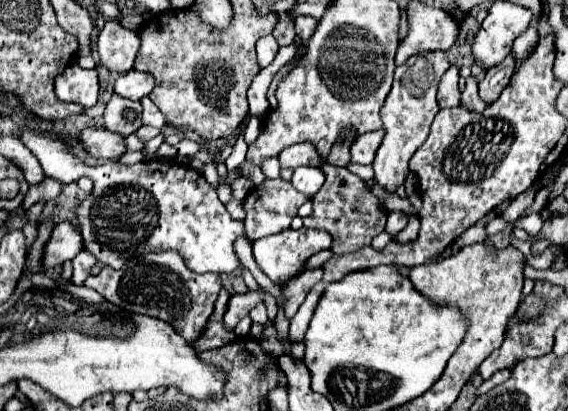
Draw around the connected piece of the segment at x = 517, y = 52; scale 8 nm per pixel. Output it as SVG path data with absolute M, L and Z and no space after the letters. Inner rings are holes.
M532 26L516 38L511 50L516 60L516 68L519 67L521 62L526 59L530 52L535 48L538 38L539 34L536 28Z

